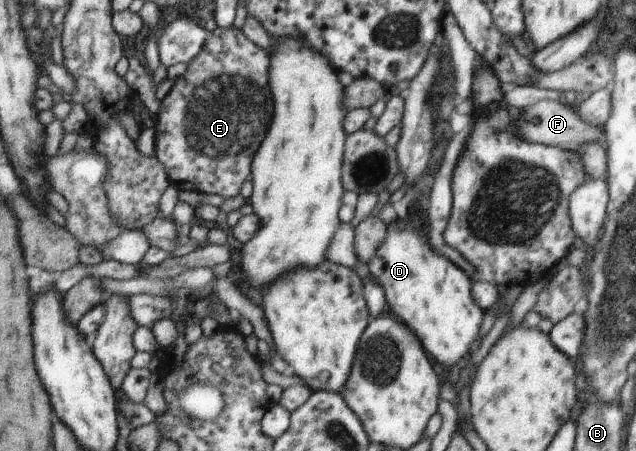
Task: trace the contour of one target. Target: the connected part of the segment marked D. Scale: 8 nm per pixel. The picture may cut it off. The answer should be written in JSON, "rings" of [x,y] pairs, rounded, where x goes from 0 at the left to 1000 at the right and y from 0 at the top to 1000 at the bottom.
{"rings":[[[632,459],[623,492],[608,501],[607,532],[594,559],[585,568],[580,594],[591,625],[604,639],[607,672],[616,698],[632,705],[651,743],[667,758],[667,776],[709,820],[739,776],[739,763],[748,754],[758,687],[742,665],[742,630],[736,612],[717,594],[708,576],[686,563],[664,519],[664,488],[657,475],[643,475]]]}

